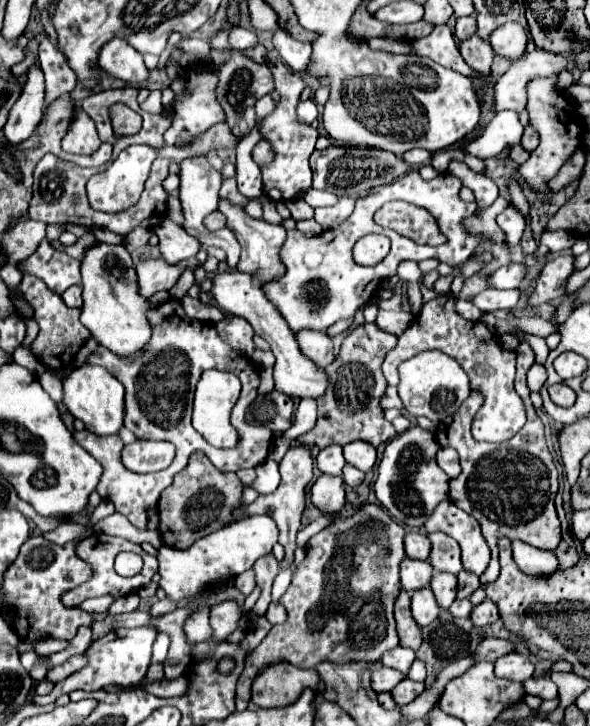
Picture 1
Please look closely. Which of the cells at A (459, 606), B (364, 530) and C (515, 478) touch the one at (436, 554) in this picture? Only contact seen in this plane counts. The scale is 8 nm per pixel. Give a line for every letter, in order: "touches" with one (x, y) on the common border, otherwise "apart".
A: apart
B: apart
C: apart

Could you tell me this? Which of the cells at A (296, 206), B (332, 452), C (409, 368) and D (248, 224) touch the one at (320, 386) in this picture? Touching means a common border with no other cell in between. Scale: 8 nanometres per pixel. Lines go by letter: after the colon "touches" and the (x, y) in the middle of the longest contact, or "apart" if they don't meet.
A: apart
B: apart
C: apart
D: touches (251, 276)

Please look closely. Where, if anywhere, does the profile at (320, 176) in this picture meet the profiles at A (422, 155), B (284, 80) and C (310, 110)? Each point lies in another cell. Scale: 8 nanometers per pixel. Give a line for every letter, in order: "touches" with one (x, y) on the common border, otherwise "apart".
A: touches (405, 161)
B: touches (311, 167)
C: apart

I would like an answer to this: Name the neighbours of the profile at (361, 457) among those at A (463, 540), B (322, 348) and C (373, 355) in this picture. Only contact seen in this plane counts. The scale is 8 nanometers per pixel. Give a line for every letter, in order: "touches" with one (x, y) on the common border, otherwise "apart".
A: apart
B: apart
C: touches (363, 440)

